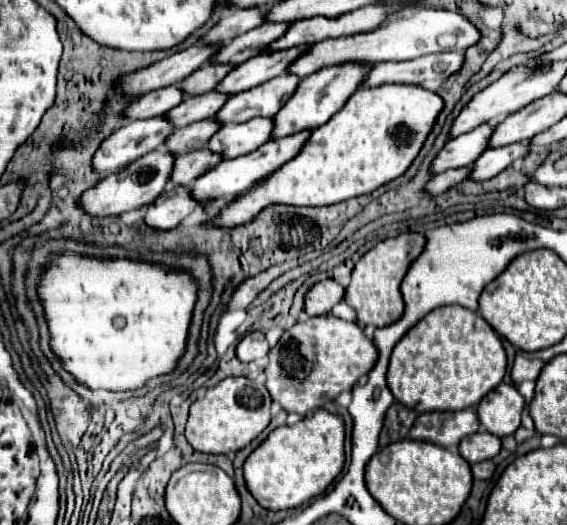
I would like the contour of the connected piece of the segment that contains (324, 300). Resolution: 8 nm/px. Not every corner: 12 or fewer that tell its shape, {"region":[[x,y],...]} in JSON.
{"region":[[332,278],[306,294],[310,316],[328,314],[344,298],[344,286]]}

